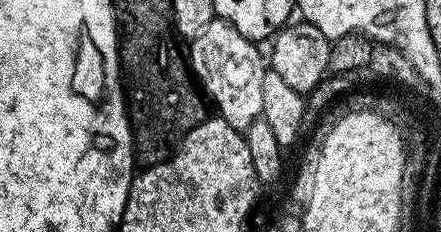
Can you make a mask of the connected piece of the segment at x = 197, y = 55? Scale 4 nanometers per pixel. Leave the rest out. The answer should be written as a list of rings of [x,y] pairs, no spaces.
[[[215,16],[189,43],[188,65],[193,77],[200,83],[205,97],[217,113],[232,128],[245,132],[253,122],[259,121],[264,108],[263,85],[268,69],[267,59],[250,39],[240,36],[231,22]]]

